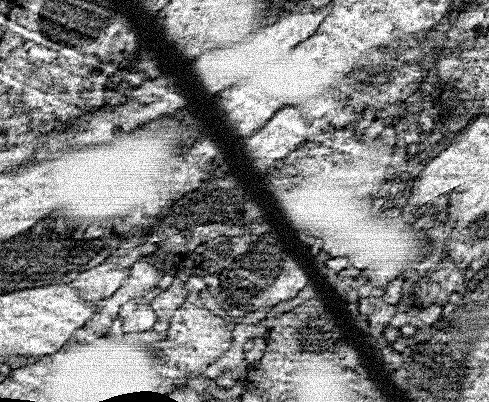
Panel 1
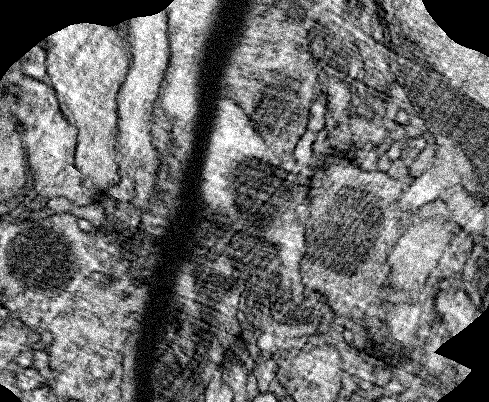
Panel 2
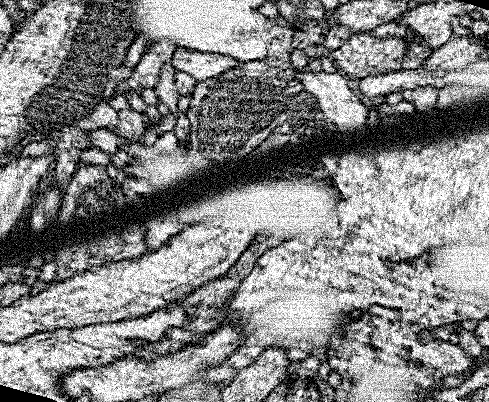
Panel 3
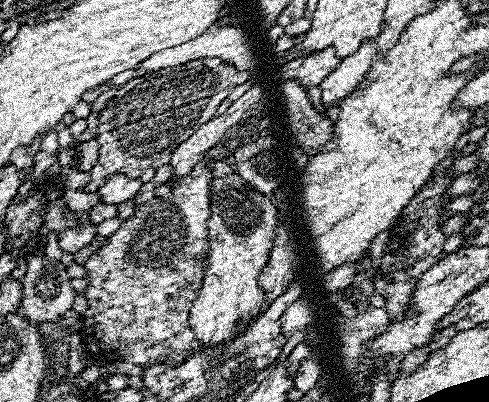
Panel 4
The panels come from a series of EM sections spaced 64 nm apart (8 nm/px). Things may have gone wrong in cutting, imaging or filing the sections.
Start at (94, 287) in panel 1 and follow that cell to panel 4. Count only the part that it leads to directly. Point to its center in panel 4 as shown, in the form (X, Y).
(311, 70)

